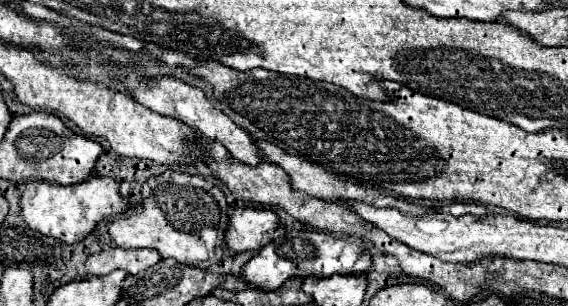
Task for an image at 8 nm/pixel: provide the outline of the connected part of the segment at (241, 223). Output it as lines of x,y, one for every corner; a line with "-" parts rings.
237,208
229,218
225,242
235,252
261,250
275,238
279,216
273,210

